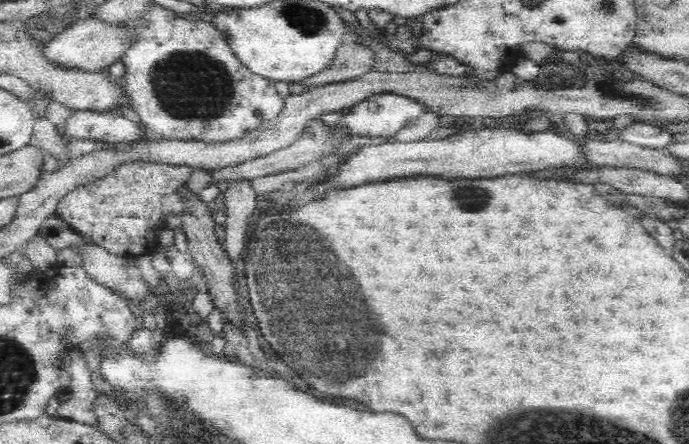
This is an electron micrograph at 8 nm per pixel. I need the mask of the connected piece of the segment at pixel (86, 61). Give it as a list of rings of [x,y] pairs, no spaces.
[[[96,18],[76,21],[72,26],[56,34],[43,48],[43,53],[59,65],[80,68],[90,72],[107,72],[113,64],[122,62],[128,50],[139,41],[137,28],[127,28],[122,23],[104,22]]]

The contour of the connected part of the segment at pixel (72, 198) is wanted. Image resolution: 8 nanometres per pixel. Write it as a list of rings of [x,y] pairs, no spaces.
[[[126,163],[120,165],[95,183],[81,186],[67,194],[57,206],[57,216],[78,234],[88,236],[95,245],[102,246],[114,254],[134,258],[147,254],[157,246],[156,234],[162,222],[162,197],[172,194],[182,182],[187,182],[191,167],[158,163]]]

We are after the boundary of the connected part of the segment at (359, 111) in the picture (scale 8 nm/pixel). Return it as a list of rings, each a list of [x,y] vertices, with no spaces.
[[[376,95],[372,98],[368,97],[365,101],[357,104],[351,109],[345,110],[343,113],[338,113],[334,116],[337,118],[337,122],[341,121],[341,124],[347,124],[351,132],[360,134],[367,137],[391,137],[406,125],[411,119],[418,117],[426,110],[424,106],[416,103],[416,101],[406,97],[398,95]]]

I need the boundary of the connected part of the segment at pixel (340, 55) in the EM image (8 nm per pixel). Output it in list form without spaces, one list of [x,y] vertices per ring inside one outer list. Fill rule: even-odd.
[[[346,43],[334,52],[328,66],[320,70],[317,74],[304,78],[300,86],[304,88],[320,88],[320,86],[330,86],[332,84],[342,84],[350,82],[364,74],[370,73],[373,54],[368,49],[360,47],[350,47]]]

